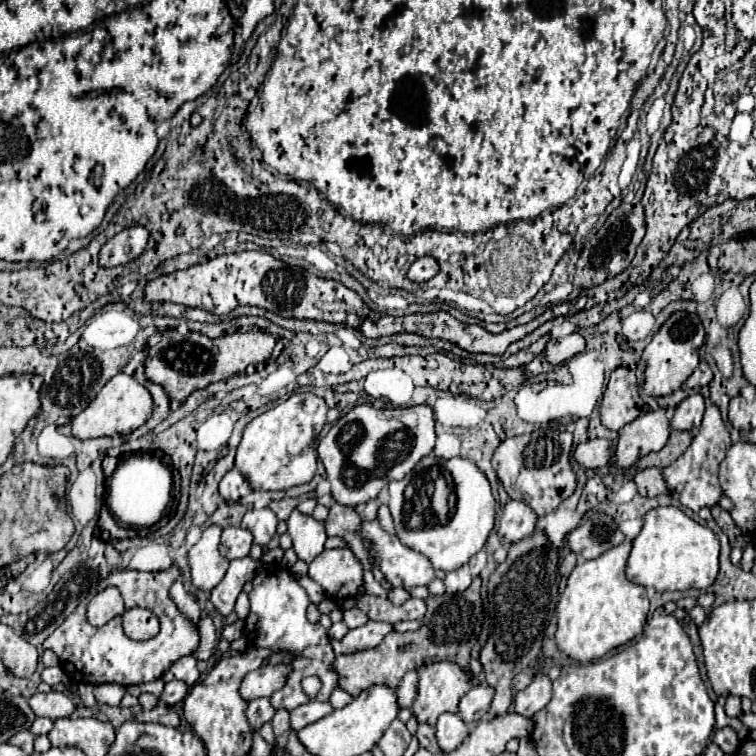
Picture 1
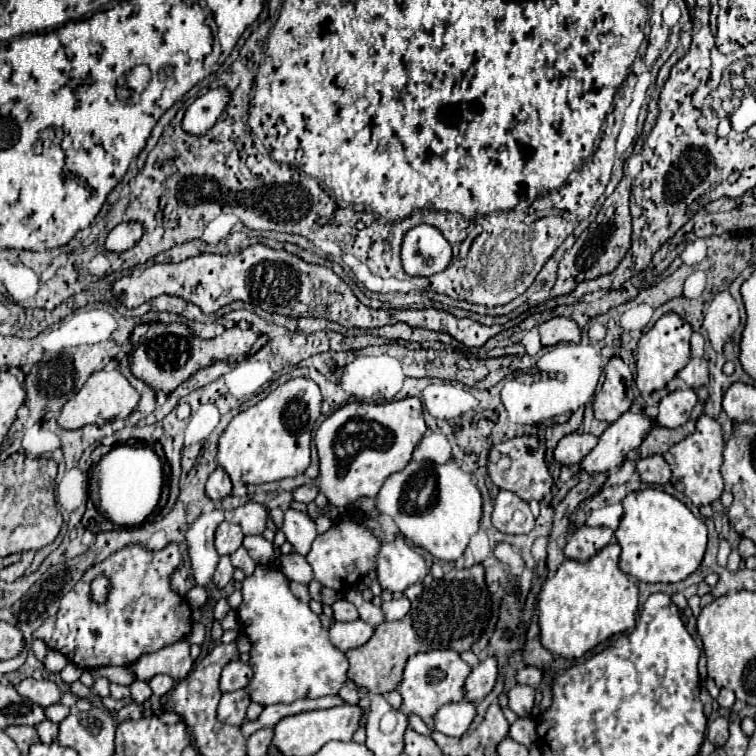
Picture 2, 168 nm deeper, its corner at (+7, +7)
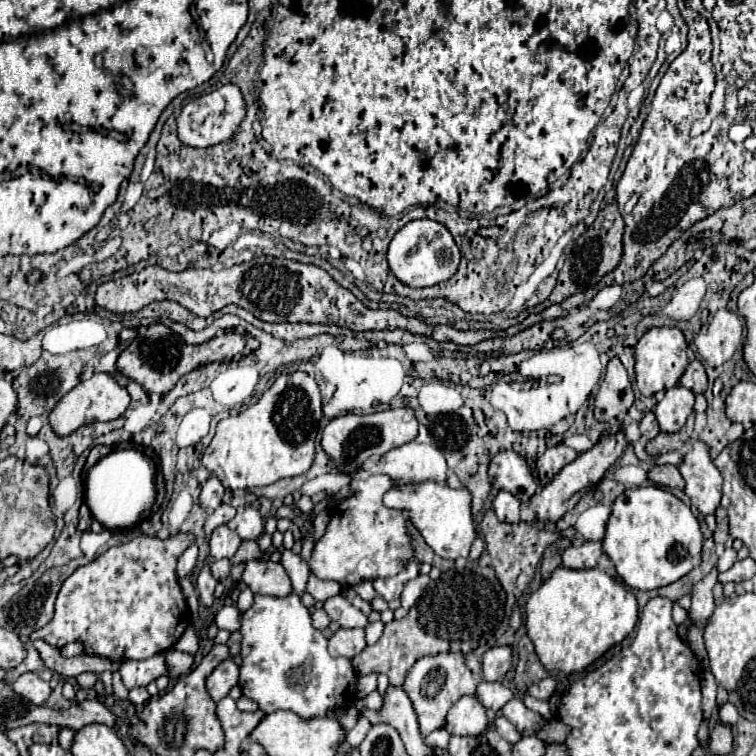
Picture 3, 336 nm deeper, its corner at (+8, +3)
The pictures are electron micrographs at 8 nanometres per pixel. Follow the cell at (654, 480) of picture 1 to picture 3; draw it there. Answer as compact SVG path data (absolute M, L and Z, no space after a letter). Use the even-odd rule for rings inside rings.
M656 464L648 470L648 480L658 486L668 486L668 488L684 488L684 478L680 476L676 466L670 464Z

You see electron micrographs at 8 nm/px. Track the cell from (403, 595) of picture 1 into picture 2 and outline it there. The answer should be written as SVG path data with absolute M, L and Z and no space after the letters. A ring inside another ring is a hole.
M403 596L399 600L391 600L391 602L383 602L383 612L387 620L401 620L407 612L409 612L409 600Z

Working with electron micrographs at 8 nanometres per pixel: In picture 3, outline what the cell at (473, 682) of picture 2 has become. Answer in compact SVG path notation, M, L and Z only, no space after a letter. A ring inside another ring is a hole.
M508 646L492 648L482 658L482 680L486 682L502 680L510 668L512 668L512 648Z

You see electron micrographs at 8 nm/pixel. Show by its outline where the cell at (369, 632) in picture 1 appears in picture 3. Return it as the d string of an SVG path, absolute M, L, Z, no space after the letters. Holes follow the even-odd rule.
M340 628L338 632L332 634L332 638L328 642L328 650L330 650L332 656L354 658L364 648L366 648L366 638L364 638L362 628L354 628L354 630Z

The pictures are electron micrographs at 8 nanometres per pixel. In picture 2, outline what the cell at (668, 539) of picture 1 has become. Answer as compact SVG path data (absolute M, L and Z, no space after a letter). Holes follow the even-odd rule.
M643 488L621 500L625 514L615 530L621 546L619 568L641 582L681 582L697 570L707 546L707 526L671 494L659 488Z

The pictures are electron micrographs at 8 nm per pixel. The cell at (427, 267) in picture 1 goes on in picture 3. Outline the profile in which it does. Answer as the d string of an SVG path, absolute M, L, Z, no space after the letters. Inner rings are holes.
M412 220L406 226L402 226L396 236L390 242L388 248L388 264L392 274L402 282L412 288L424 288L424 286L434 286L450 276L456 274L458 264L460 264L461 254L448 232L446 226L434 220Z

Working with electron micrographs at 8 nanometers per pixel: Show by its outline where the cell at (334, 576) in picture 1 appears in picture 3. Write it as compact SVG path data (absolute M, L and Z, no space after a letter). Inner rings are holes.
M370 476L366 480L352 480L350 486L354 494L334 506L330 524L308 560L314 576L320 580L334 580L342 588L354 586L360 580L396 576L402 570L402 562L412 558L402 512L382 504L382 496L392 488L392 480L388 476Z

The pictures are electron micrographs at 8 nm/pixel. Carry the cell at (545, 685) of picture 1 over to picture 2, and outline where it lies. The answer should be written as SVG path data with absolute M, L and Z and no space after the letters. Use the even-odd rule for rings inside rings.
M517 684L515 688L511 688L507 692L507 696L509 696L509 708L519 718L531 716L531 710L533 710L533 688L527 688L527 686Z

